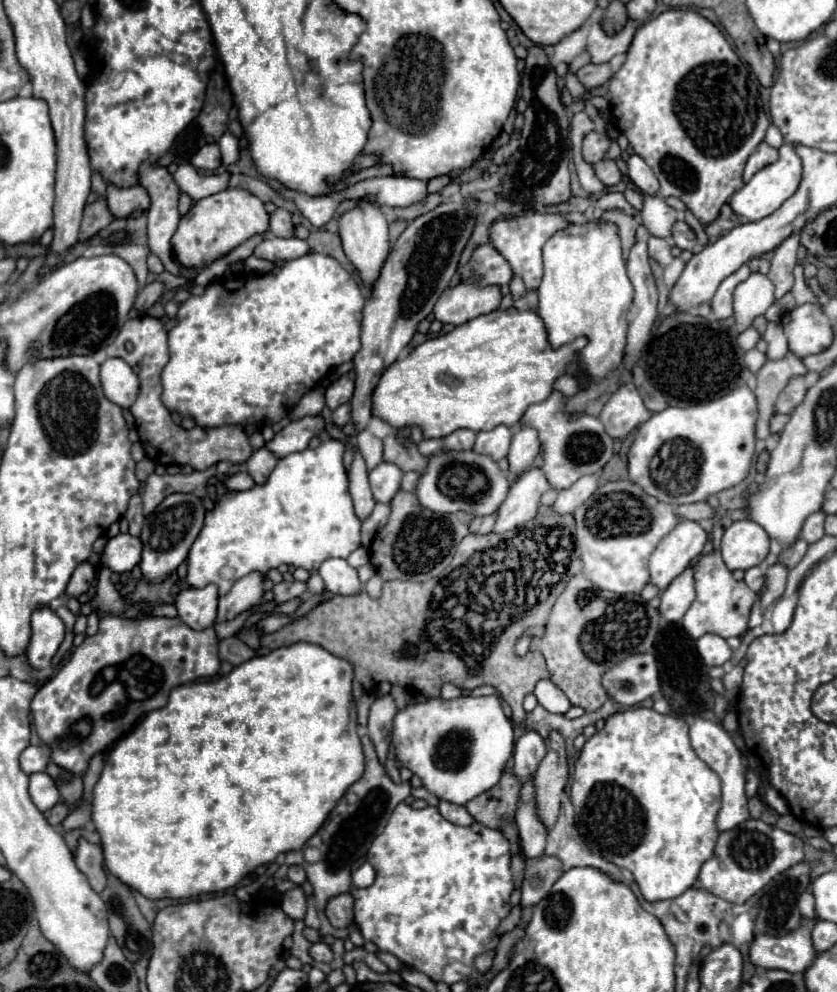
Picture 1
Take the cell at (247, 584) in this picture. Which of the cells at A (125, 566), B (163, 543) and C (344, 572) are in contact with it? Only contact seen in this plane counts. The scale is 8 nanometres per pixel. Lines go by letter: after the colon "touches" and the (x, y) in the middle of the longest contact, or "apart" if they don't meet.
A: apart
B: apart
C: apart

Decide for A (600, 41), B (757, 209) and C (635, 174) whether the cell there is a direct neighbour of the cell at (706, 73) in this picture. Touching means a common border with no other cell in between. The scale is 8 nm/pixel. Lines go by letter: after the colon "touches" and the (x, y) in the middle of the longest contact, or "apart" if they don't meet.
A: touches (631, 40)
B: touches (735, 192)
C: touches (650, 168)

